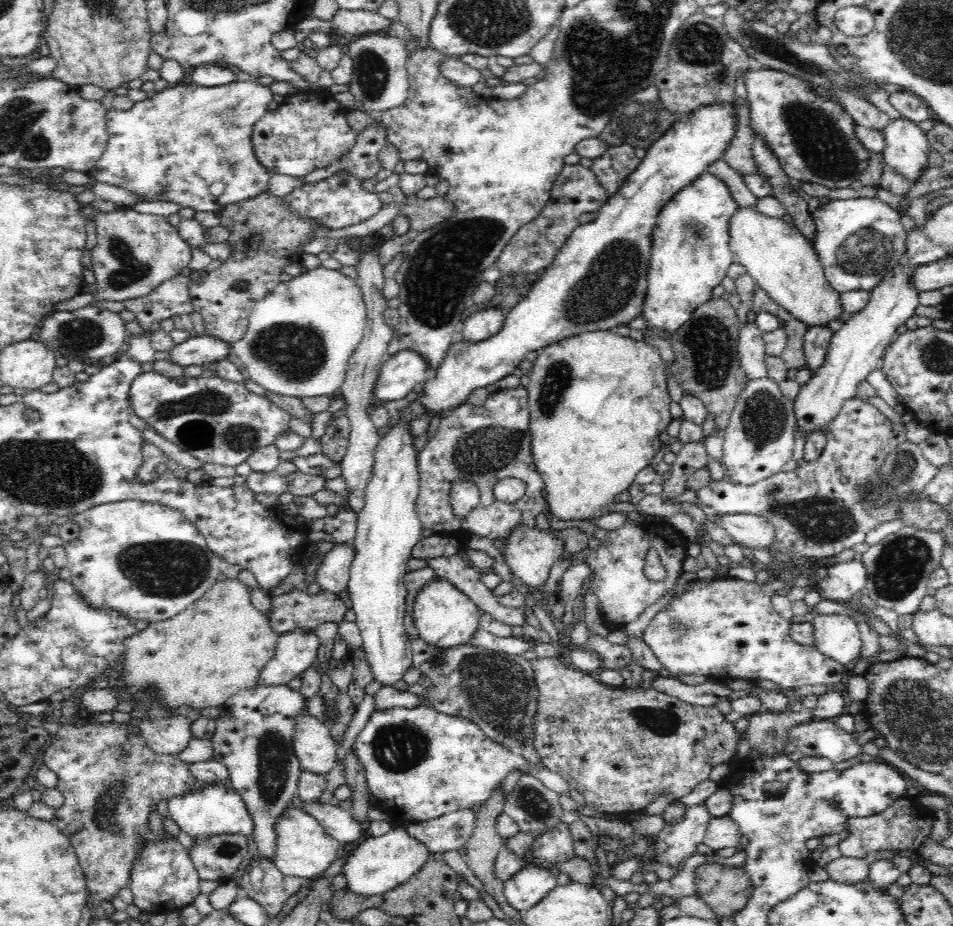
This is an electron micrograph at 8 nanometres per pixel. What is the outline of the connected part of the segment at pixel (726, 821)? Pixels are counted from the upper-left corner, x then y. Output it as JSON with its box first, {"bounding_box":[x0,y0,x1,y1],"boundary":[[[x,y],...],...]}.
{"bounding_box":[703,815,743,850],"boundary":[[[726,815],[720,818],[712,817],[705,832],[703,843],[712,850],[730,848],[740,845],[740,837],[743,834],[738,824]]]}

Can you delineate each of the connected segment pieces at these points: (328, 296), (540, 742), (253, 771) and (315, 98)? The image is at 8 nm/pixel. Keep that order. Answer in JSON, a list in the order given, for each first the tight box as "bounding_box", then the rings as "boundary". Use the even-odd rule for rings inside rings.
[{"bounding_box":[231,266,367,399],"boundary":[[[320,266],[316,269],[308,270],[305,273],[301,272],[298,276],[293,276],[291,280],[281,282],[274,290],[272,290],[272,292],[270,292],[270,294],[267,294],[258,302],[255,302],[249,314],[246,332],[240,340],[231,344],[231,353],[235,354],[241,362],[243,362],[245,377],[251,378],[254,381],[254,384],[258,384],[258,386],[262,386],[262,388],[265,388],[265,390],[269,390],[274,394],[284,394],[286,396],[294,396],[300,399],[336,395],[336,390],[339,390],[341,384],[344,382],[347,371],[347,362],[363,339],[366,323],[367,308],[362,291],[357,285],[357,281],[344,275],[338,269],[326,269],[325,267]]]},{"bounding_box":[529,657,745,815],"boundary":[[[536,657],[536,659],[529,661],[533,666],[535,683],[539,690],[537,712],[534,717],[534,748],[540,757],[542,766],[563,776],[569,782],[571,788],[578,790],[584,796],[585,805],[595,812],[620,813],[624,815],[644,812],[646,806],[654,802],[660,794],[667,792],[675,799],[682,798],[682,796],[690,794],[691,790],[694,790],[700,782],[708,779],[710,770],[717,764],[734,764],[738,762],[736,748],[738,748],[740,736],[745,736],[745,734],[738,733],[734,727],[734,722],[732,723],[726,720],[726,717],[714,705],[693,706],[692,704],[682,702],[682,700],[675,698],[675,696],[670,696],[659,690],[645,687],[644,684],[634,685],[628,689],[621,688],[620,686],[613,687],[611,685],[605,685],[594,674],[567,668],[557,657]]]},{"bounding_box":[210,683,307,861],"boundary":[[[256,683],[247,689],[242,689],[240,692],[228,697],[228,700],[224,706],[221,707],[222,714],[216,719],[215,733],[210,739],[214,750],[214,758],[227,766],[229,772],[229,785],[244,799],[248,812],[252,815],[254,821],[253,839],[256,841],[256,846],[259,855],[263,859],[269,859],[274,861],[276,858],[276,831],[274,826],[280,818],[281,814],[286,808],[291,806],[291,801],[294,796],[297,796],[297,786],[299,783],[299,774],[303,771],[298,757],[294,754],[292,746],[292,734],[294,734],[294,726],[296,726],[296,715],[303,714],[303,711],[307,708],[307,698],[302,695],[300,689],[291,689],[287,684],[283,685],[260,685]]]},{"bounding_box":[251,90,357,177],"boundary":[[[325,90],[289,95],[278,108],[269,110],[255,122],[251,134],[255,155],[272,175],[300,177],[326,168],[338,158],[348,156],[356,144],[357,133],[346,121],[349,111]]]}]

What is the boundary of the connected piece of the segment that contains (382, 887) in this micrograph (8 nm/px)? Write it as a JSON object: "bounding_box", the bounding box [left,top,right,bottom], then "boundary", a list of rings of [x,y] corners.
{"bounding_box":[342,827,430,898],"boundary":[[[391,827],[382,836],[367,836],[346,858],[342,871],[347,880],[346,888],[364,898],[382,896],[420,872],[430,854],[428,847],[412,837],[404,827]]]}

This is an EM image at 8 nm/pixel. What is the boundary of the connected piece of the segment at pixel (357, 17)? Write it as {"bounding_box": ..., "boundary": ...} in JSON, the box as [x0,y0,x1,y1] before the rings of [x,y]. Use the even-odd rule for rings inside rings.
{"bounding_box":[330,9,393,34],"boundary":[[[340,9],[330,21],[338,32],[348,32],[348,34],[376,34],[383,32],[393,24],[393,20],[388,20],[381,16],[378,11],[350,11]]]}

